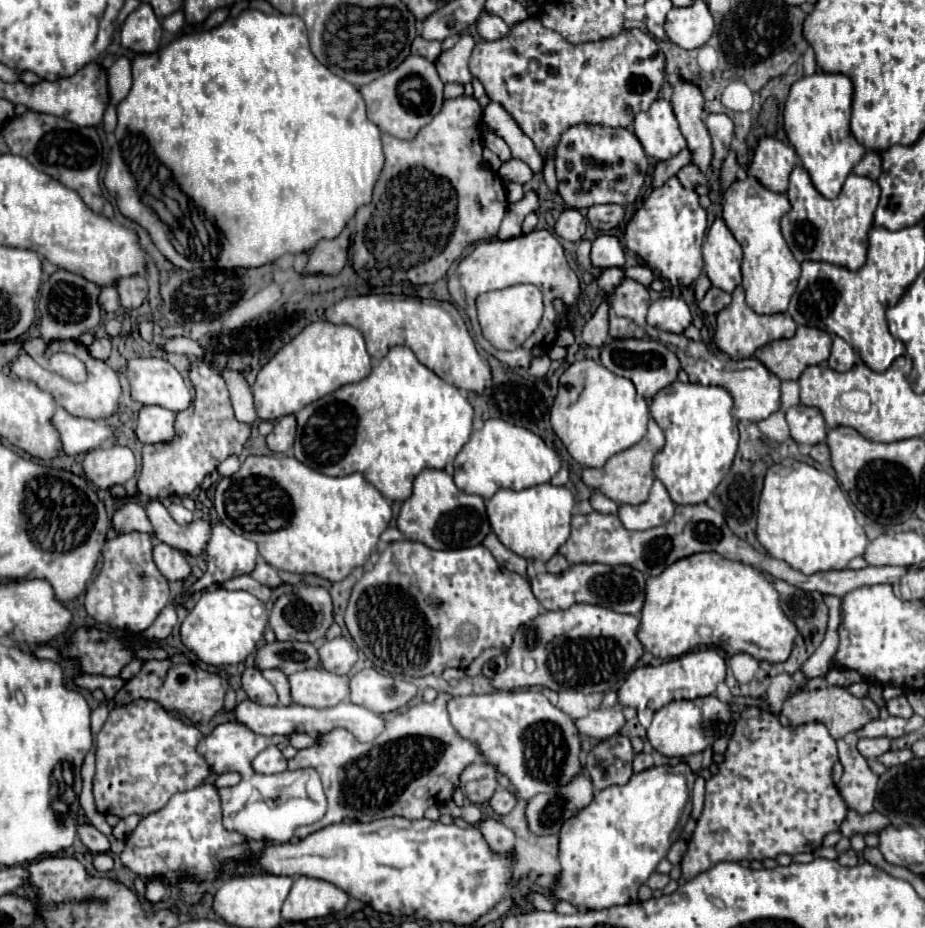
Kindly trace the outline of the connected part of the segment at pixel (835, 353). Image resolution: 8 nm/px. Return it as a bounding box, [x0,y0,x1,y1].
[828,336,857,372]

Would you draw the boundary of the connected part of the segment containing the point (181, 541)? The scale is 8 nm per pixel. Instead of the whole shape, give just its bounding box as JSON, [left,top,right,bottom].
[146,500,210,556]

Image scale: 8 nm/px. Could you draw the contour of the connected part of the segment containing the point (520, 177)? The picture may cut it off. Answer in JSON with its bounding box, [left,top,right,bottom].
[498,160,534,184]

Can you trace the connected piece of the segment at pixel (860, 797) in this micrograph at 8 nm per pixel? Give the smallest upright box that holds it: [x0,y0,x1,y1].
[836,740,878,814]

